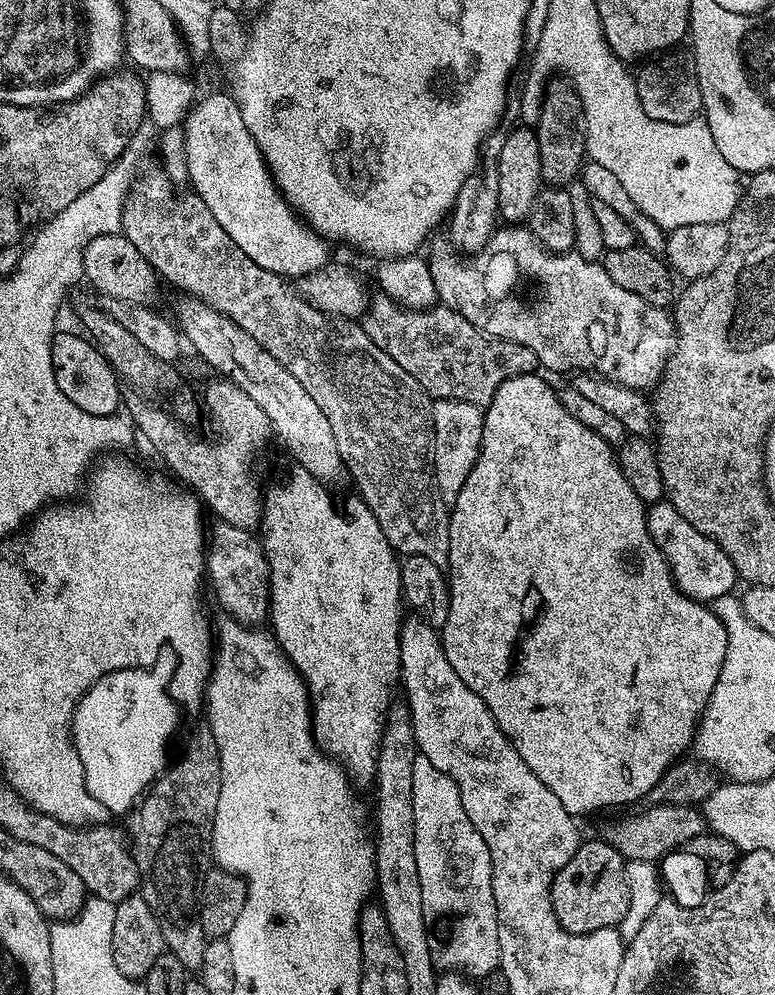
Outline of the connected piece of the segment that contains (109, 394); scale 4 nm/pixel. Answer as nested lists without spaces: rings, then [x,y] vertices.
[[[60,330],[52,337],[52,365],[58,390],[62,390],[62,394],[66,394],[66,398],[70,398],[74,406],[78,406],[78,410],[86,410],[86,414],[113,415],[119,409],[116,407],[119,404],[121,407],[122,404],[121,381],[91,339],[79,331],[76,332]]]

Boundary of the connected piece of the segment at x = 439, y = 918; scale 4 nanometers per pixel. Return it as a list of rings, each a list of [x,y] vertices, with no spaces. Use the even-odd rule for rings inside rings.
[[[419,754],[414,758],[414,862],[418,864],[418,886],[422,890],[422,910],[428,922],[433,964],[440,970],[459,970],[468,978],[495,973],[500,967],[500,947],[490,850],[486,850],[482,834],[466,818],[458,786],[430,758]]]

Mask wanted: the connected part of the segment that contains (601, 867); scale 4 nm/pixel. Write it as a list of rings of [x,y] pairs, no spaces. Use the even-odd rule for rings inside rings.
[[[585,839],[580,849],[556,872],[552,880],[552,905],[558,922],[572,934],[590,934],[594,930],[615,928],[630,906],[630,890],[626,886],[625,858],[607,840]]]

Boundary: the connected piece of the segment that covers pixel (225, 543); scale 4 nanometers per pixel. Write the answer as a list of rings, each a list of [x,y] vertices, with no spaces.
[[[213,523],[206,540],[206,580],[231,619],[249,626],[268,620],[268,563],[259,539],[249,529]]]

